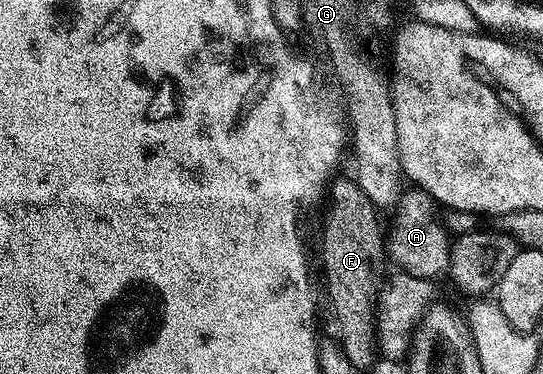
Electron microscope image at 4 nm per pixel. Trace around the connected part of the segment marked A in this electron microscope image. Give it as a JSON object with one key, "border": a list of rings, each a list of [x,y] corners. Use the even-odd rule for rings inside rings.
{"border":[[[413,186],[402,191],[395,204],[397,213],[393,221],[387,224],[387,256],[390,261],[397,263],[396,267],[402,272],[411,274],[420,280],[432,281],[449,267],[450,233],[443,223],[442,217],[437,217],[438,205],[433,197]]]}

